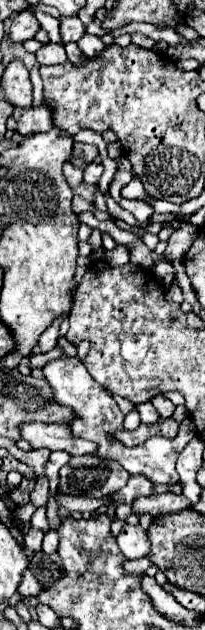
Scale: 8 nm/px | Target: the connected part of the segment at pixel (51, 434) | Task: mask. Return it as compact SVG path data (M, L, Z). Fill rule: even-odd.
M20 424L20 436L32 448L48 448L48 450L64 450L72 456L92 454L96 446L88 440L74 438L64 424Z

